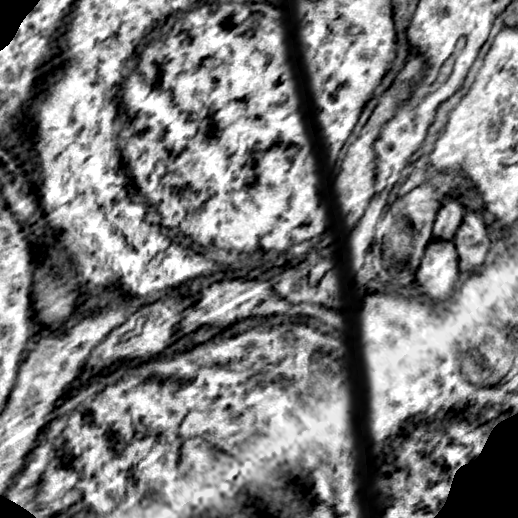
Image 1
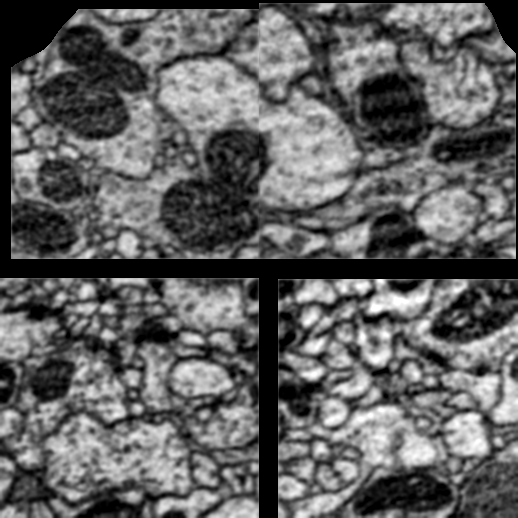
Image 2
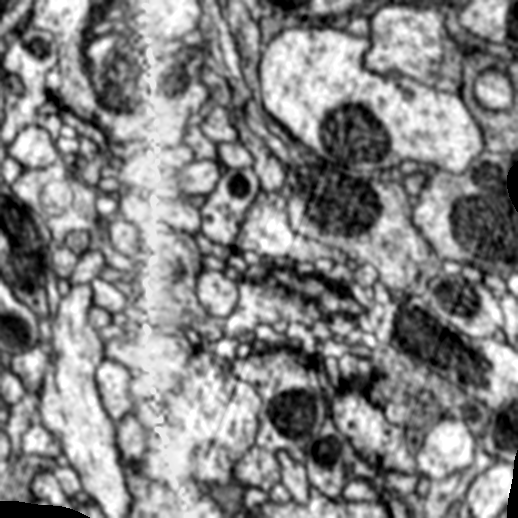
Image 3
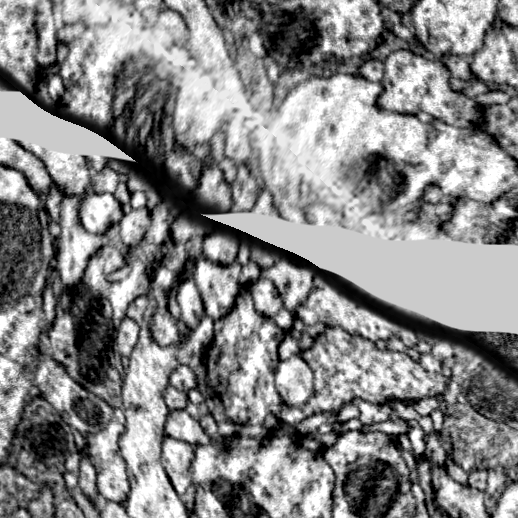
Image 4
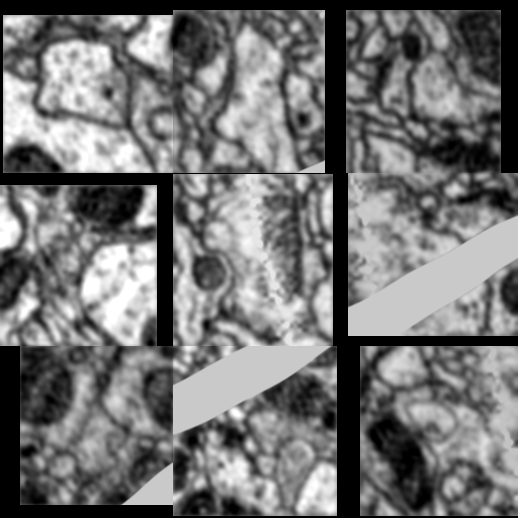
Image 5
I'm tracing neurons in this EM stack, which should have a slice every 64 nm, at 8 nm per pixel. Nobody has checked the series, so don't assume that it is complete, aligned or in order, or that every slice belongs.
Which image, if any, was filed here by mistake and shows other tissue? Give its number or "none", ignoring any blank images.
1

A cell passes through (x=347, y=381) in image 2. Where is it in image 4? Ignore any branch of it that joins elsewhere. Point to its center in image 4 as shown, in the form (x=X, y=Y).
(x=220, y=289)

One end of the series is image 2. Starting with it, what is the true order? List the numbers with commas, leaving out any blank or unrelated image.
2, 5, 3, 4

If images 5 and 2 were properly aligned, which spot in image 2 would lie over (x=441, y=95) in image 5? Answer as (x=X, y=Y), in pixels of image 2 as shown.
(x=203, y=302)

